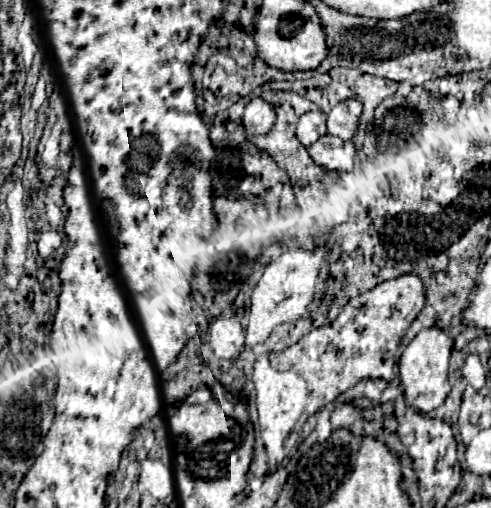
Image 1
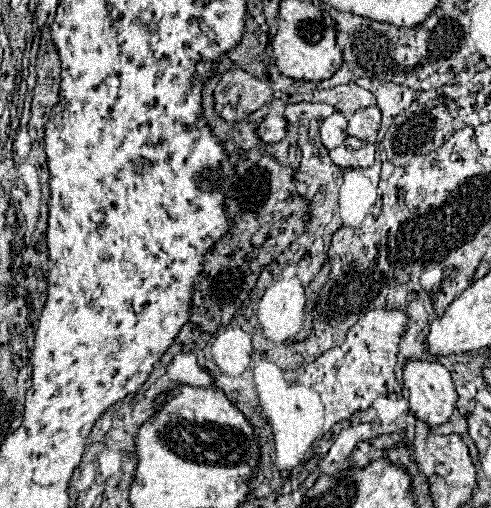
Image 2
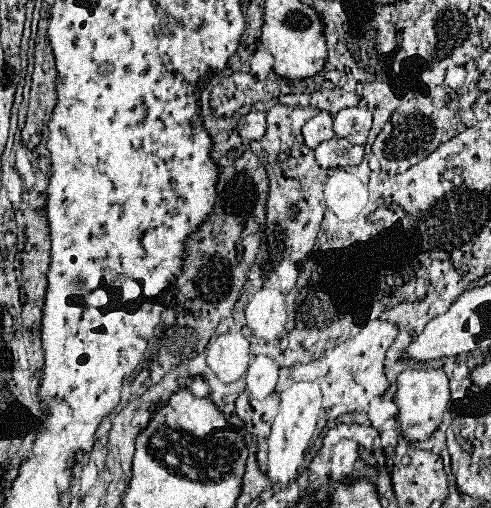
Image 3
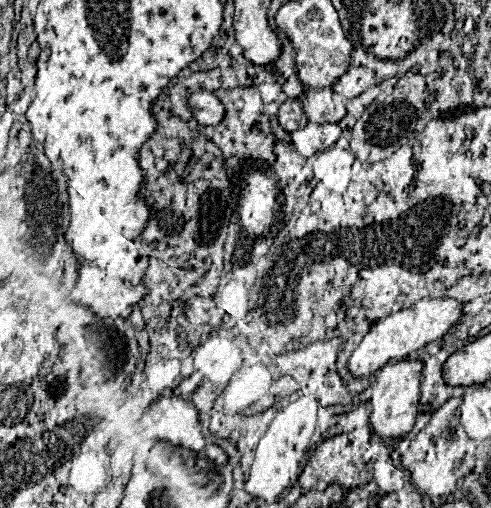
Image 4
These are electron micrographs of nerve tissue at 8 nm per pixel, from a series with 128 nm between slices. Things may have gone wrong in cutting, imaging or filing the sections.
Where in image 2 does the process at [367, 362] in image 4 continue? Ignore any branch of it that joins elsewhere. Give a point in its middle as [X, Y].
[488, 313]

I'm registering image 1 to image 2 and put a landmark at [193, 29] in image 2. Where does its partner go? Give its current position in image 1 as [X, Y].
[182, 24]

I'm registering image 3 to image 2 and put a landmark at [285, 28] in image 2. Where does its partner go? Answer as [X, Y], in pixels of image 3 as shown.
[279, 24]

